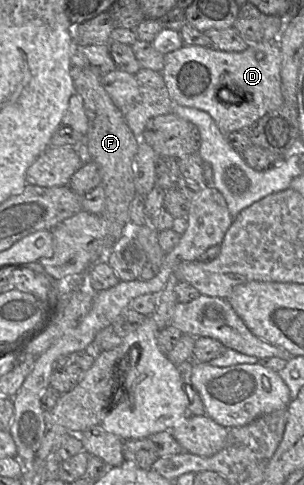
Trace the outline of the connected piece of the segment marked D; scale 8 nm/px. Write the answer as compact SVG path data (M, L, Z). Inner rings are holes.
M277 41L249 43L241 52L221 51L211 46L183 45L164 55L161 73L165 91L175 105L207 112L226 135L249 127L284 104L281 50ZM222 88L227 88L235 96L233 103L219 99L218 92Z

